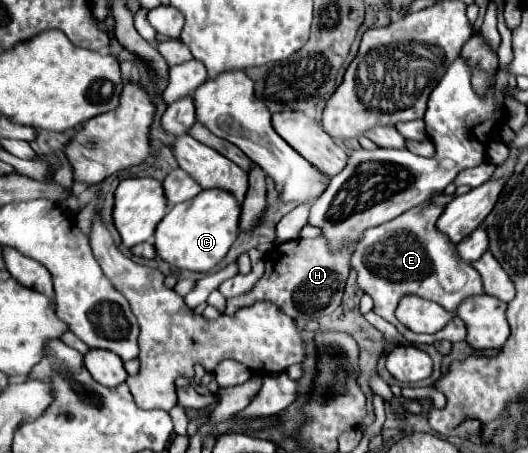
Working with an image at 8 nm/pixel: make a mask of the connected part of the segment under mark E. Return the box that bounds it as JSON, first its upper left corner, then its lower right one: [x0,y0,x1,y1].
[350,199,484,343]

